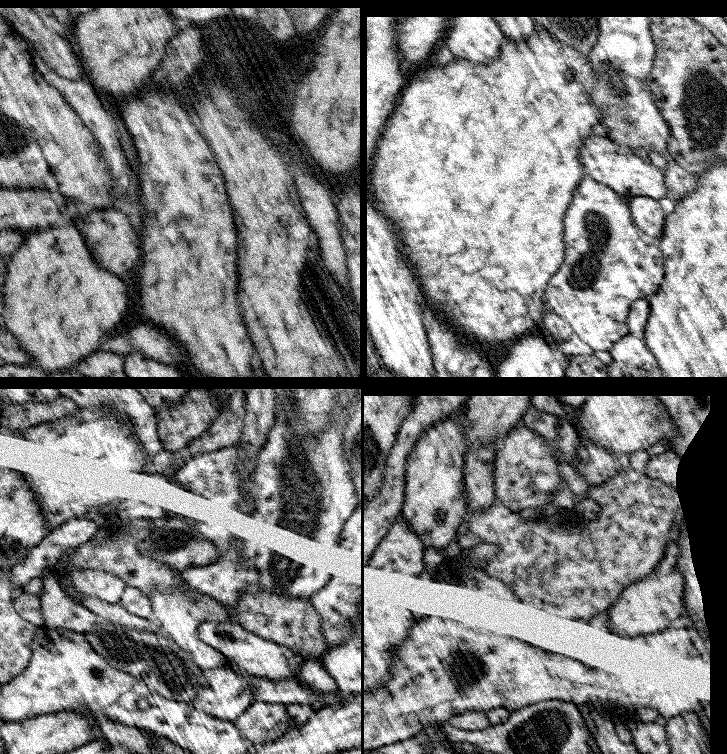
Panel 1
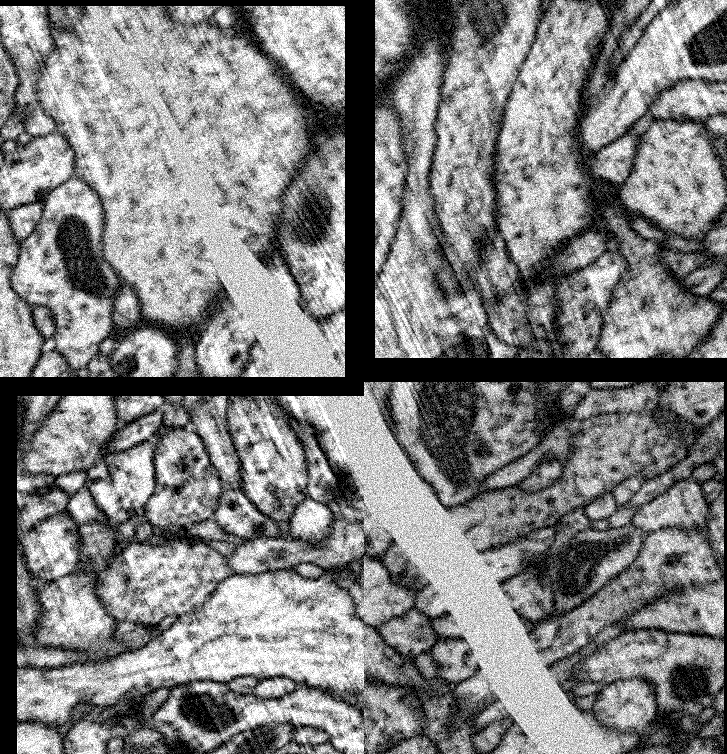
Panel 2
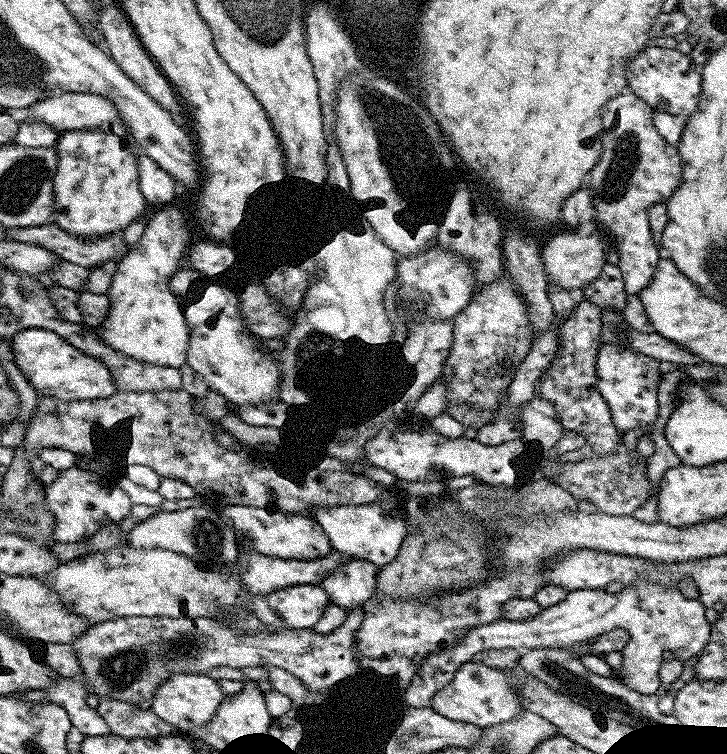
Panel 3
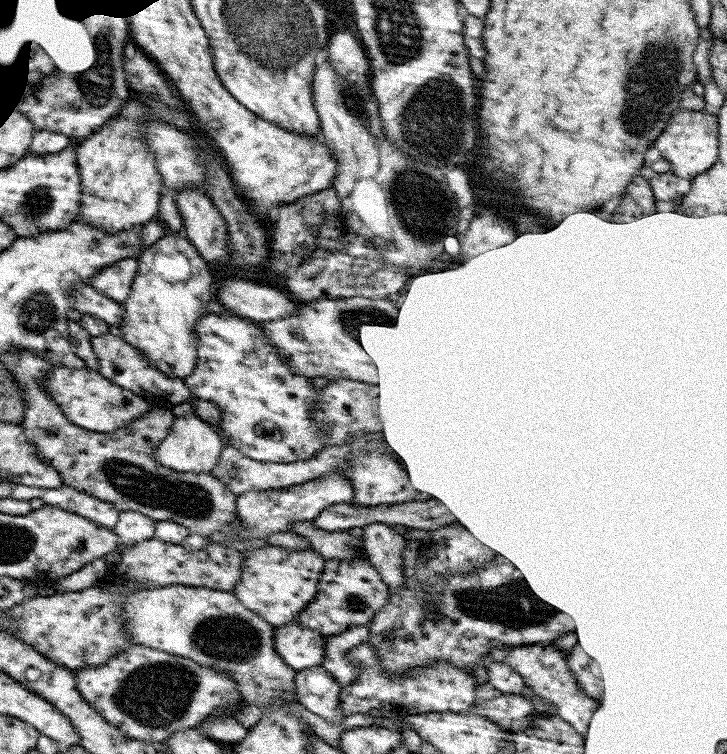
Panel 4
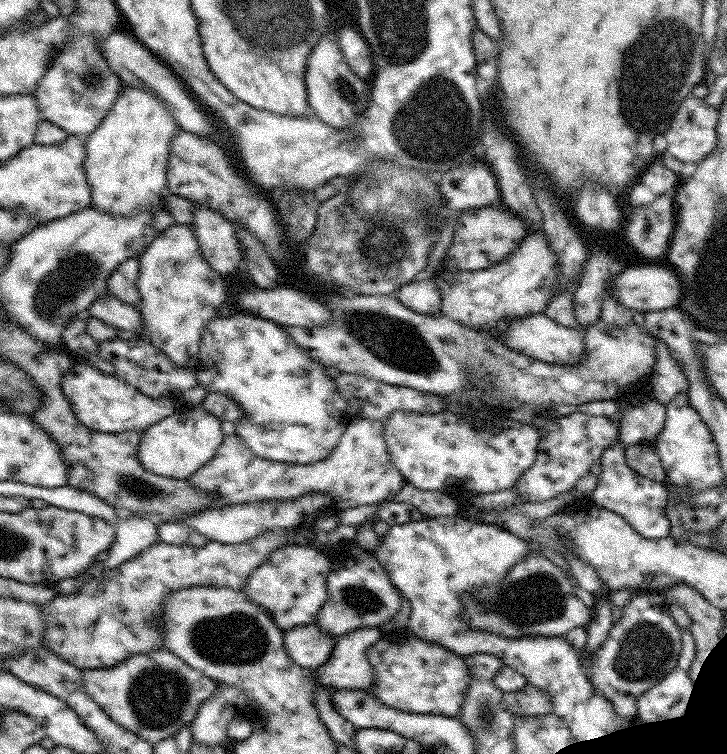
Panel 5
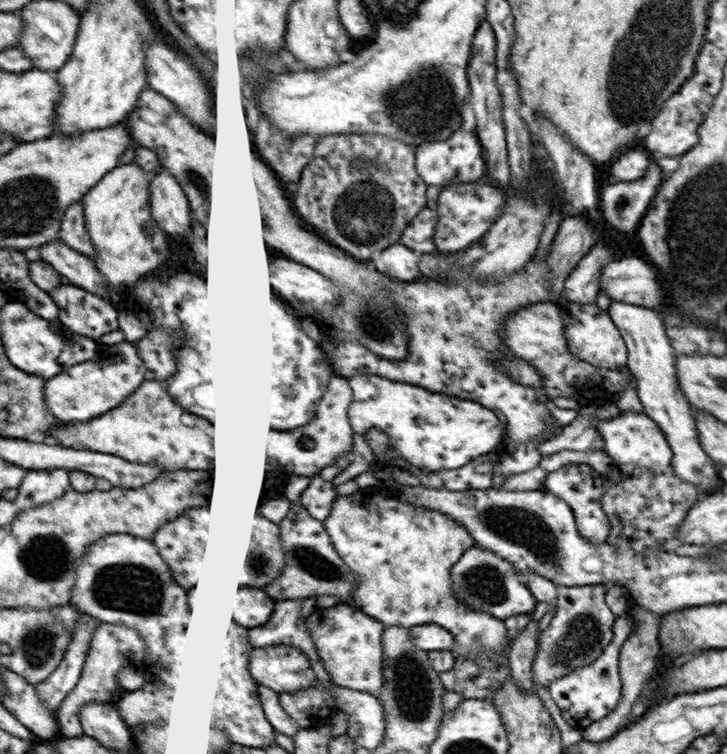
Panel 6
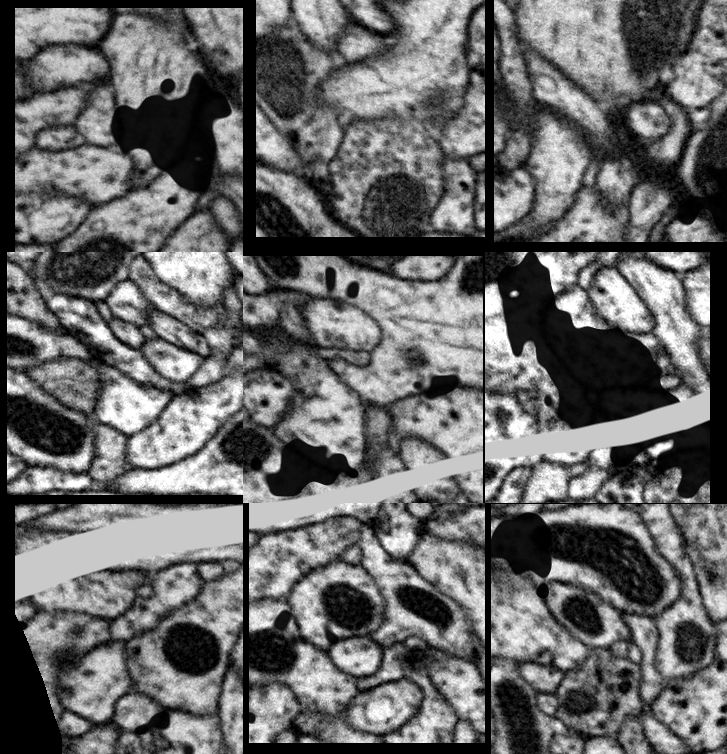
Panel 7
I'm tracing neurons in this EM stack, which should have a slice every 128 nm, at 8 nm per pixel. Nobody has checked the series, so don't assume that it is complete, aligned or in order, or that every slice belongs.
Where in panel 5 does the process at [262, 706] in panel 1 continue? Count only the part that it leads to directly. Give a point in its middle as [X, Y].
[310, 647]

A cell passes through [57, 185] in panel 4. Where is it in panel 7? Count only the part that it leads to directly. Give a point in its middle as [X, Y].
[99, 175]

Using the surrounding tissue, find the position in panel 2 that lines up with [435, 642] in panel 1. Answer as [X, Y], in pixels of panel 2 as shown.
[298, 607]

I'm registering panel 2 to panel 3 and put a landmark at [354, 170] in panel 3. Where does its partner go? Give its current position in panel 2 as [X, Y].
[407, 182]

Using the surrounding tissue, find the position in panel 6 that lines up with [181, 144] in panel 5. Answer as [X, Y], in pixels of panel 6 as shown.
[139, 92]

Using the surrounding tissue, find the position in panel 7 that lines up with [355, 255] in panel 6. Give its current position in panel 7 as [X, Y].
[372, 275]

